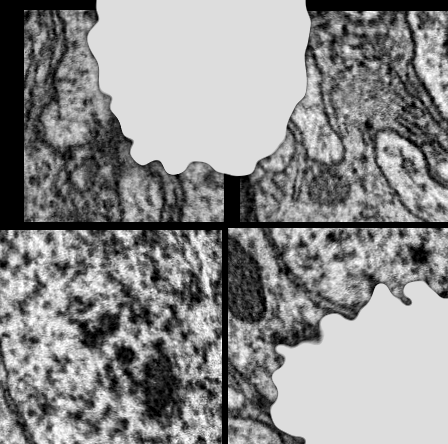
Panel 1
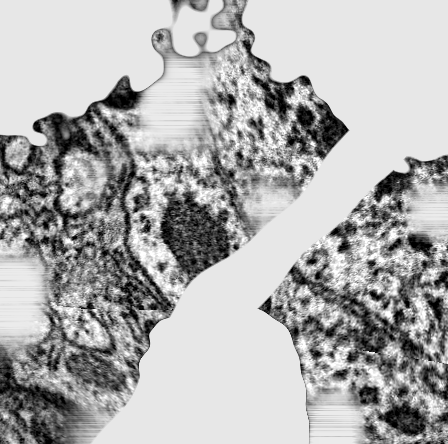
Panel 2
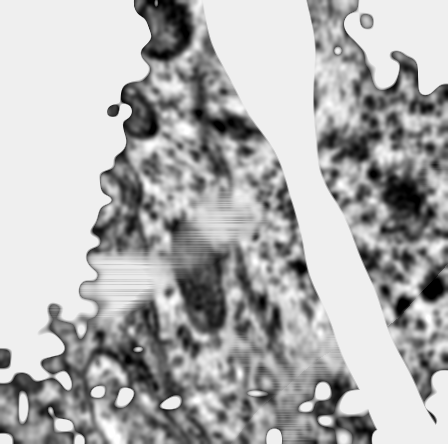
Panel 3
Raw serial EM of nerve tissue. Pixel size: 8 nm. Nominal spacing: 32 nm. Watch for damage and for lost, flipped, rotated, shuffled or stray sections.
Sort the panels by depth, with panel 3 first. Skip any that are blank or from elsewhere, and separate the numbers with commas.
3, 2, 1

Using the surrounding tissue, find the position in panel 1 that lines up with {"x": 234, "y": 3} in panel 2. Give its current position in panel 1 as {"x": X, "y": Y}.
{"x": 55, "y": 253}

